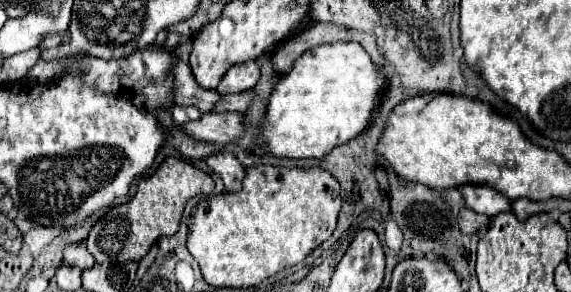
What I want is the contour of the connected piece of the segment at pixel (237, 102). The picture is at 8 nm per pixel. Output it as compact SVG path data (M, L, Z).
M252 91L246 93L236 93L236 95L224 95L220 101L210 109L210 113L224 113L224 111L244 111L252 101Z

